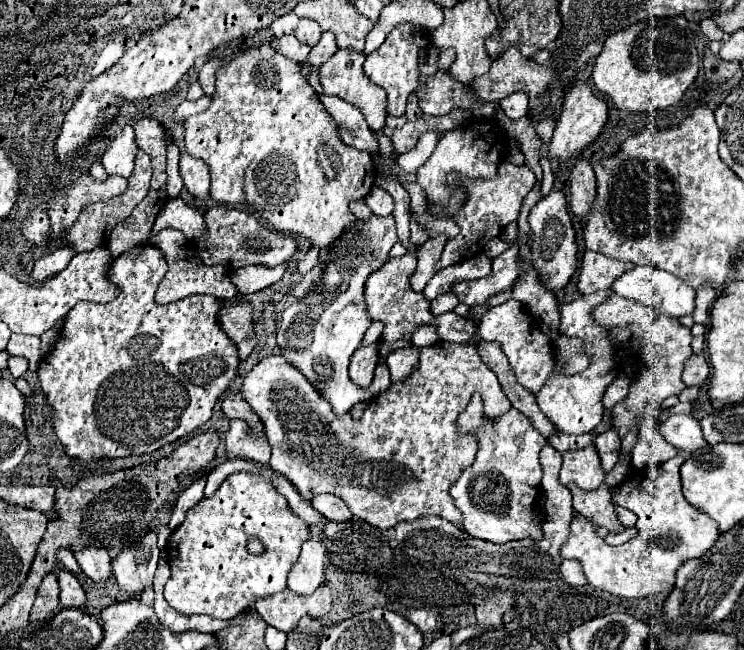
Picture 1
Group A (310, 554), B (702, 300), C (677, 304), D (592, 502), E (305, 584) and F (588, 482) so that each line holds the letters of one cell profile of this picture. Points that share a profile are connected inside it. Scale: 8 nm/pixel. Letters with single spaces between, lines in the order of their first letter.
A E
B
C
D
F

